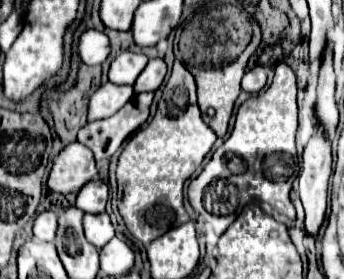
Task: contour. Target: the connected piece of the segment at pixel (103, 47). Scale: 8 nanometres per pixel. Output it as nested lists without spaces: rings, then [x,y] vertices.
[[[96,29],[84,31],[78,43],[78,53],[86,65],[102,65],[110,55],[108,37]]]

